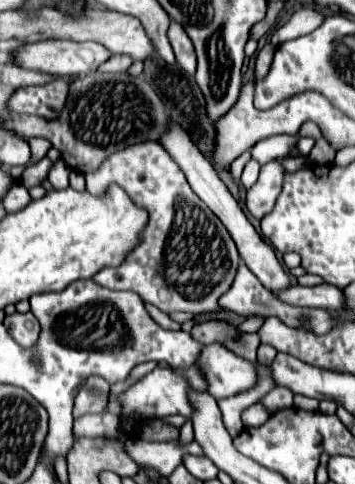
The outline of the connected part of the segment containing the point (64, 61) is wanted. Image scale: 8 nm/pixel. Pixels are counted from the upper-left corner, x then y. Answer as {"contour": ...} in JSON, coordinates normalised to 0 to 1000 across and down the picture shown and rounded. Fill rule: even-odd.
{"contour":[[[132,81],[121,89],[87,89],[48,101],[54,138],[87,138],[99,147],[132,147],[144,155],[245,155],[273,147],[313,110],[262,85],[211,89],[172,81]]]}

